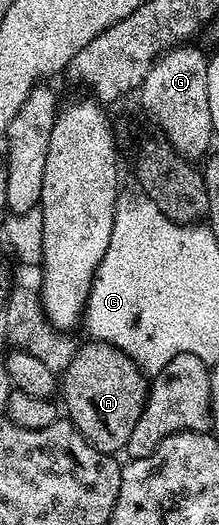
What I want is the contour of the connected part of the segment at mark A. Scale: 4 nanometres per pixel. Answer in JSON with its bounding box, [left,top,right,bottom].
[59,339,150,455]

